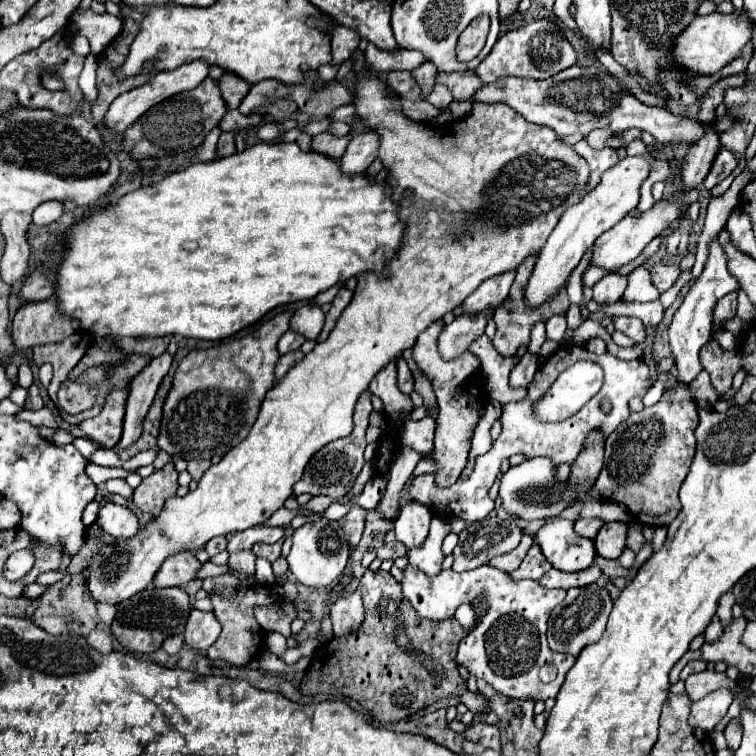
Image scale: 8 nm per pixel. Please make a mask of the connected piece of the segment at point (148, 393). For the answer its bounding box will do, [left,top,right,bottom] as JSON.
[118,353,172,449]

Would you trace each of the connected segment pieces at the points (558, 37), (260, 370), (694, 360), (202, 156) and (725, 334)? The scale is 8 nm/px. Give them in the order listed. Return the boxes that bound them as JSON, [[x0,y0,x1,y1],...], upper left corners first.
[[474,19,578,83],[156,313,290,461],[670,237,740,381],[198,129,220,161],[716,331,738,349]]

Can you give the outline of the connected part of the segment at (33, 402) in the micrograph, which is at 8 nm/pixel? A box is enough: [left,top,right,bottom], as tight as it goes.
[24,385,44,411]

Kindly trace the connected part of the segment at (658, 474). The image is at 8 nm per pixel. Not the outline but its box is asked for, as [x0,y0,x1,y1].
[590,379,698,527]

